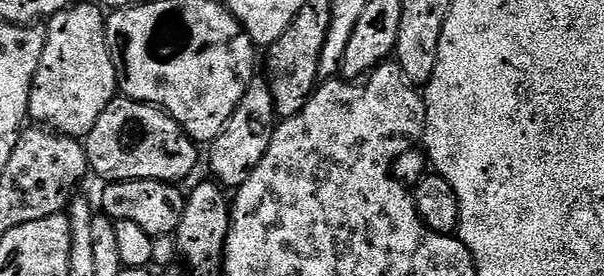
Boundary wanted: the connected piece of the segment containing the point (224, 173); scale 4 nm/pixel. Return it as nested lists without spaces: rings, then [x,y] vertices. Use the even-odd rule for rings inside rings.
[[[253,82],[248,85],[246,94],[242,94],[242,102],[234,110],[230,122],[218,134],[216,140],[211,141],[209,152],[206,152],[206,164],[213,172],[215,179],[225,189],[235,190],[243,186],[246,178],[254,174],[254,166],[266,158],[266,150],[270,150],[270,138],[274,138],[274,130],[278,123],[274,98],[267,83]]]

